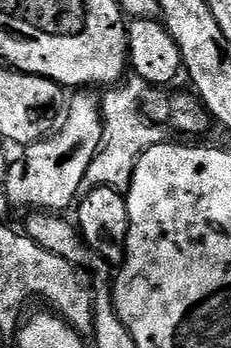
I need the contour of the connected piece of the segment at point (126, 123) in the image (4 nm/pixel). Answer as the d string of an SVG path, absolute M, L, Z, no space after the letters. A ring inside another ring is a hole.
M129 74L119 85L109 88L103 99L101 98L101 120L104 122L105 139L101 149L96 153L95 159L87 168L86 176L82 181L80 193L85 194L98 187L110 186L120 192L127 192L129 183L132 182L133 172L136 170L137 161L152 146L165 142L164 128L157 122L146 121L142 115L142 101L148 86L136 74Z

